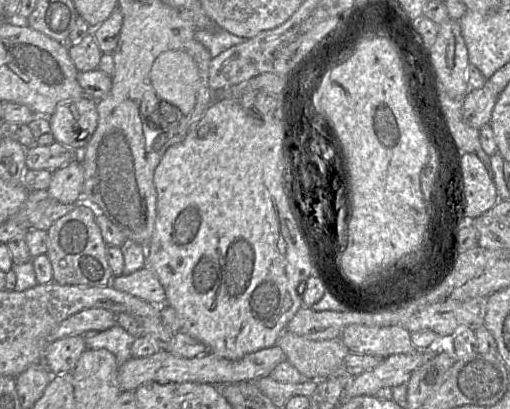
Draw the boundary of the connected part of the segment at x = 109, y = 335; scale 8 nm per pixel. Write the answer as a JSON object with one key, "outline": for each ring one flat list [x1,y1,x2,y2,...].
{"outline":[[118,324,98,332,93,338,85,340,86,349,107,349,114,354,118,365,122,365,132,358,131,345,135,337,130,335]]}

